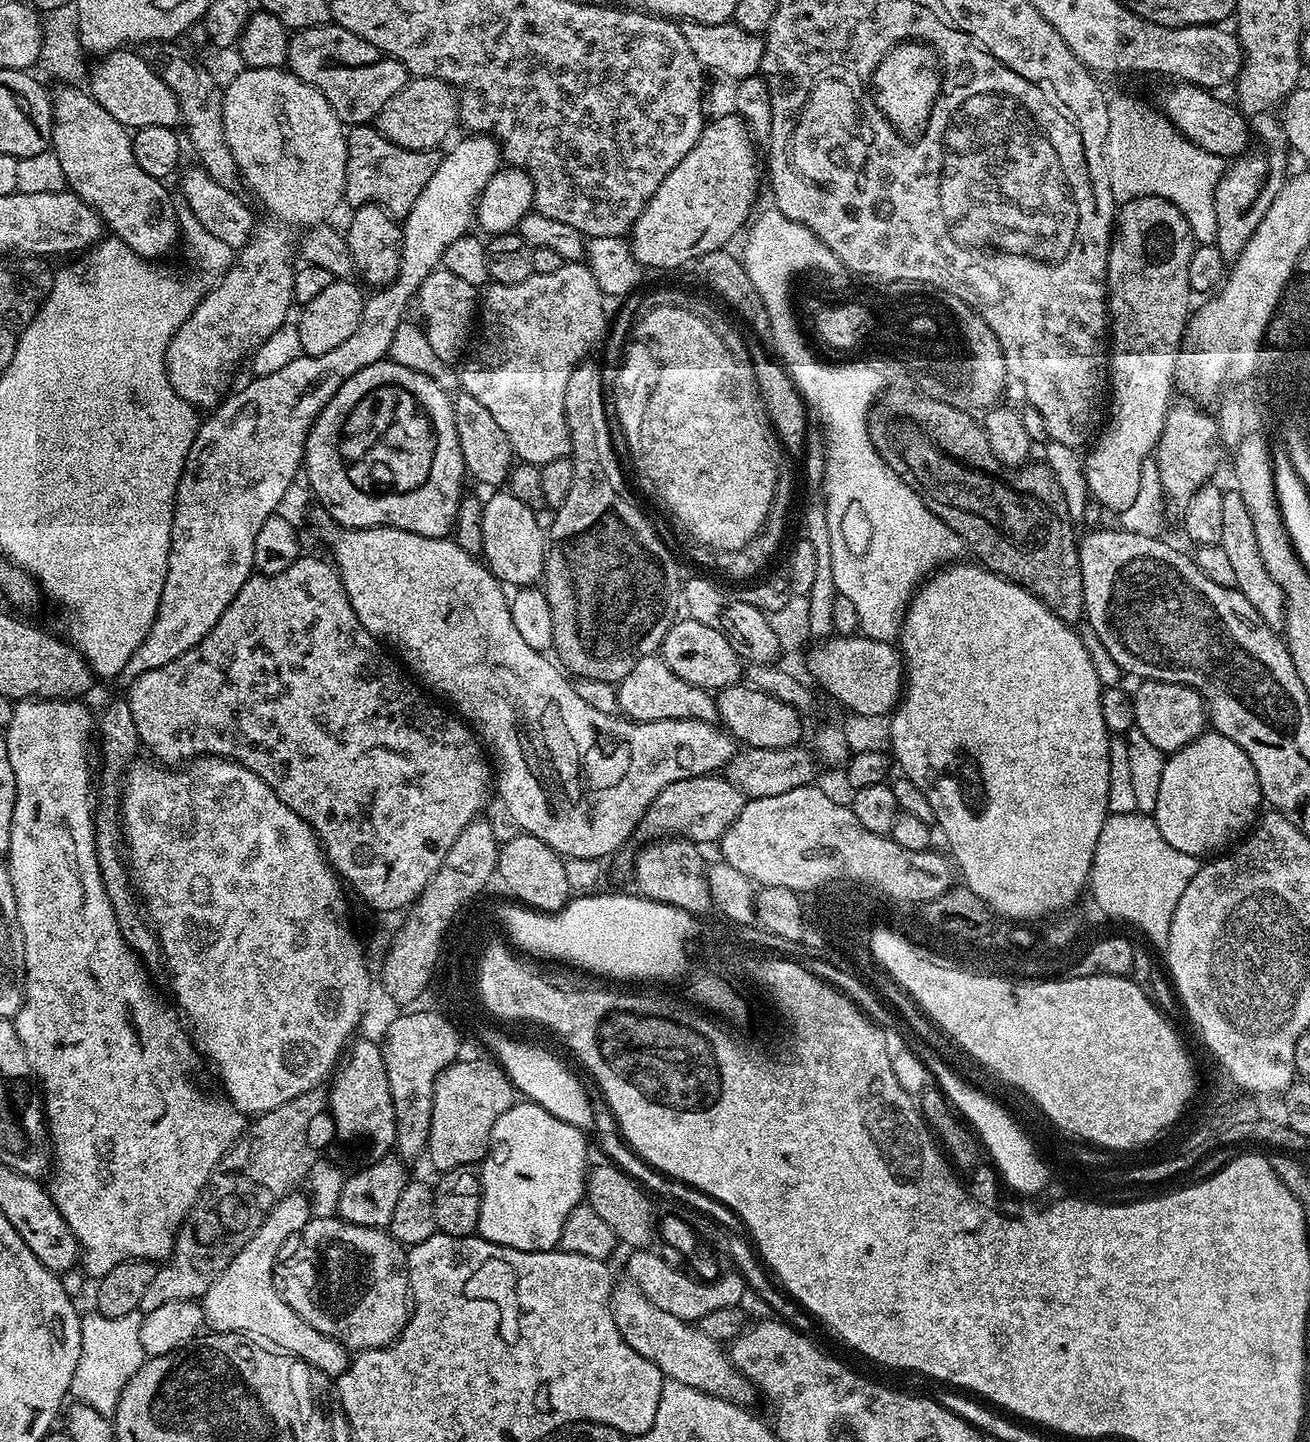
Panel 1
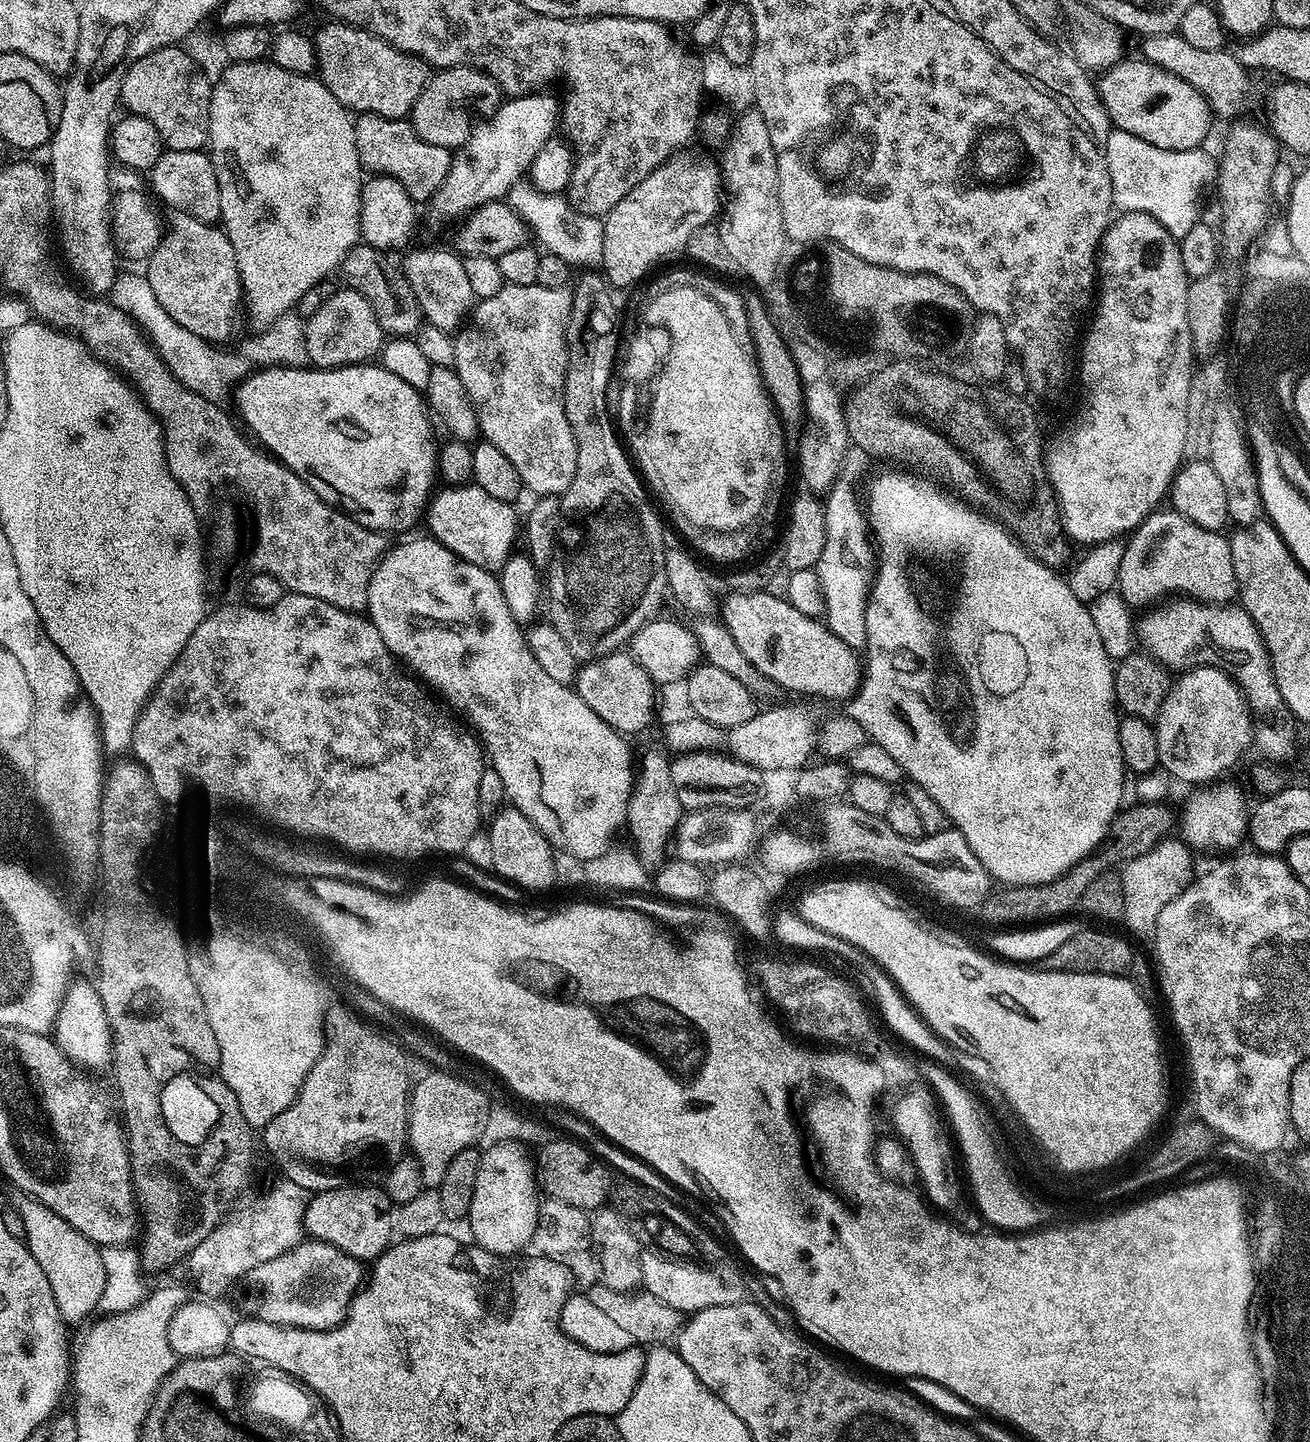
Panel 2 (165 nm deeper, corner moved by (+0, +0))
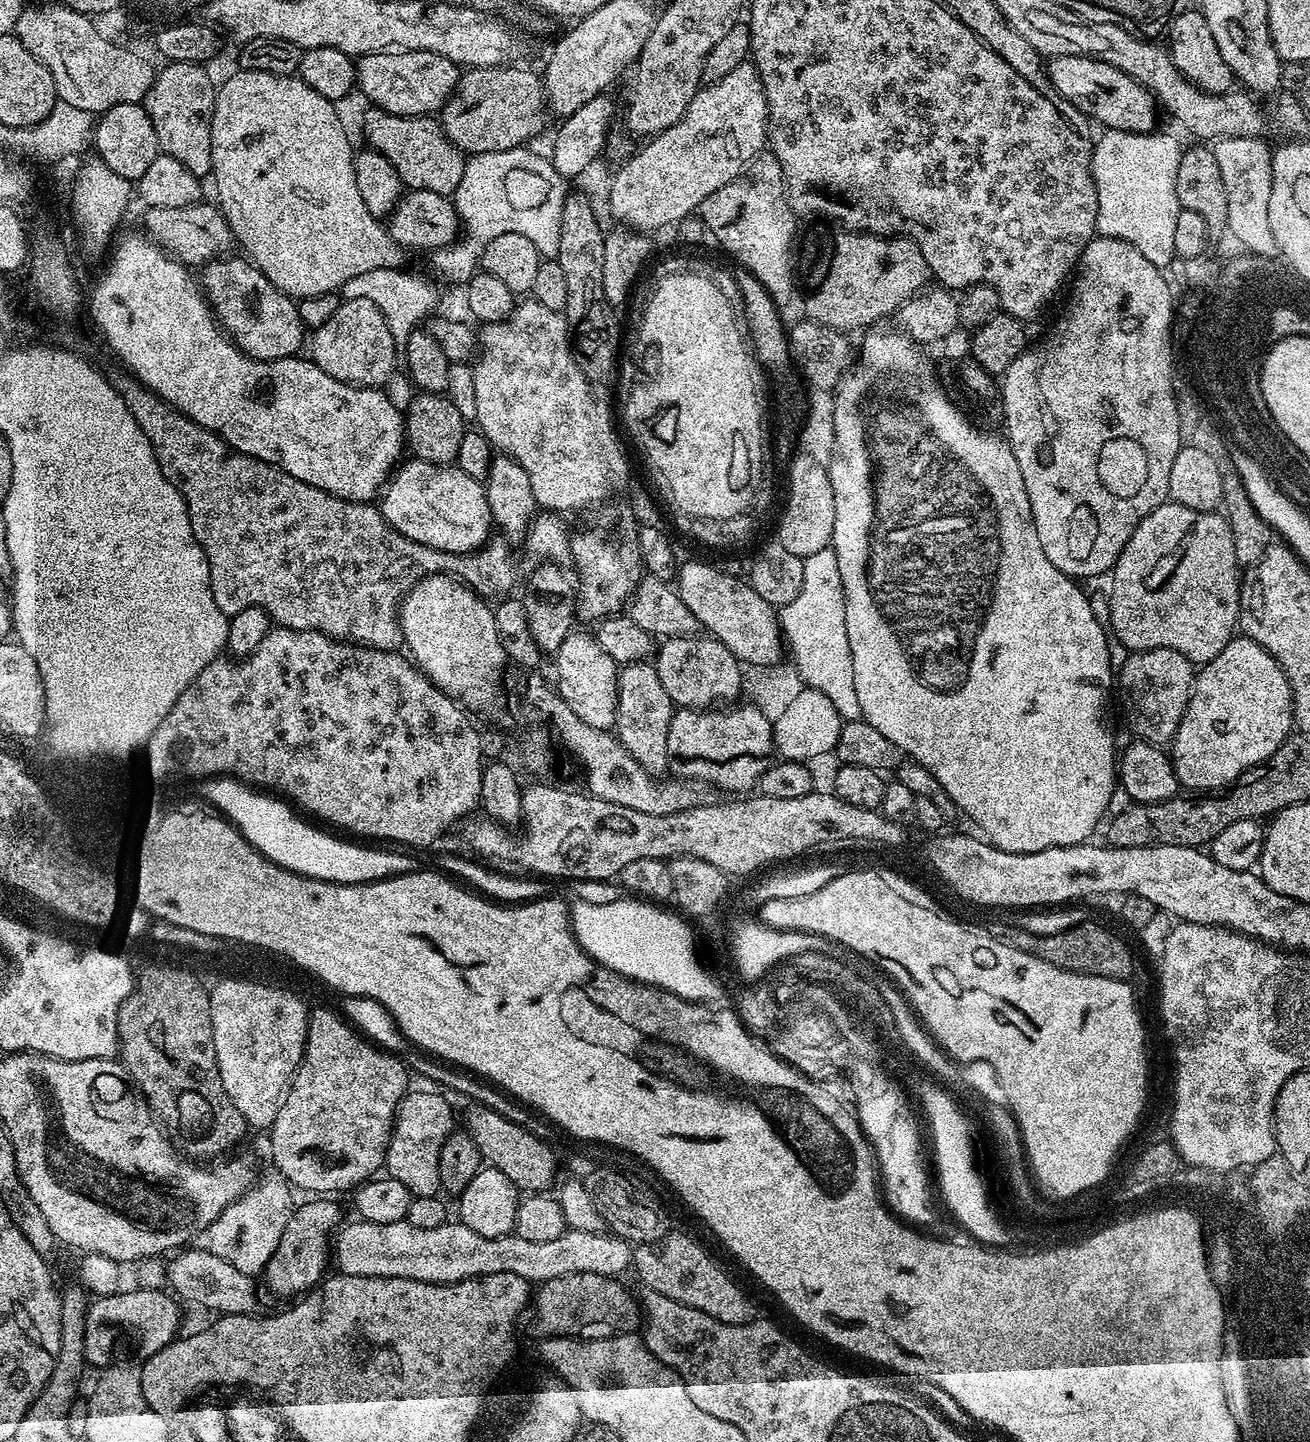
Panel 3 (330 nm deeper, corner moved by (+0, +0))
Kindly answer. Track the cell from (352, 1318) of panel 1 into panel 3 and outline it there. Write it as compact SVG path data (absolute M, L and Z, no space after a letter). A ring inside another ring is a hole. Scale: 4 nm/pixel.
M188 1246L177 1251L172 1258L173 1260L168 1264L169 1286L167 1287L181 1301L189 1300L190 1303L197 1304L200 1308L209 1308L210 1311L216 1312L212 1314L225 1316L243 1316L257 1311L257 1281L251 1276L242 1274L242 1270L230 1266L230 1262L218 1258L218 1254L210 1254L204 1248Z

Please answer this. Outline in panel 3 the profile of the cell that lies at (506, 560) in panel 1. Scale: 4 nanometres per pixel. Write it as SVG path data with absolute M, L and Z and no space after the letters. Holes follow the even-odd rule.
M408 458L393 471L379 497L378 507L391 528L414 542L443 552L475 552L488 543L494 529L490 502L484 490L485 485L481 481L470 478L470 474L458 466Z

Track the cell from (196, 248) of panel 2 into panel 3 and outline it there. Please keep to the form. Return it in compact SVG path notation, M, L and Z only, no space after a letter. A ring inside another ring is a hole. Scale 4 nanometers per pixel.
M225 255L209 260L199 273L198 283L212 306L220 327L232 337L242 351L255 360L287 360L295 357L300 347L306 344L306 329L297 301L274 286L258 270L251 260L243 255Z

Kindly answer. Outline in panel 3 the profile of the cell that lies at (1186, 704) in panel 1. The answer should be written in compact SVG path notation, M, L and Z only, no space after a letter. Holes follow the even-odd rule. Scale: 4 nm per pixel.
M1240 634L1226 645L1218 658L1195 673L1188 705L1170 743L1172 765L1183 789L1201 792L1229 787L1241 774L1265 763L1293 732L1292 691L1282 666L1258 642Z

